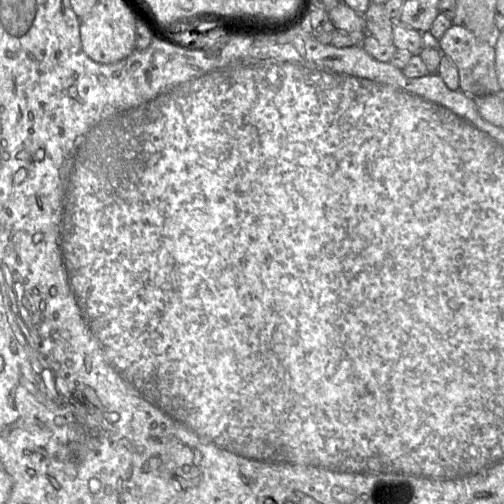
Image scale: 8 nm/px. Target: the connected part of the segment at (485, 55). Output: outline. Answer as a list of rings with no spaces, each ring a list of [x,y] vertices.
[[[452,24],[439,39],[440,51],[451,58],[458,69],[459,89],[472,96],[500,94],[501,89],[495,70],[493,41],[482,41],[462,24]]]

